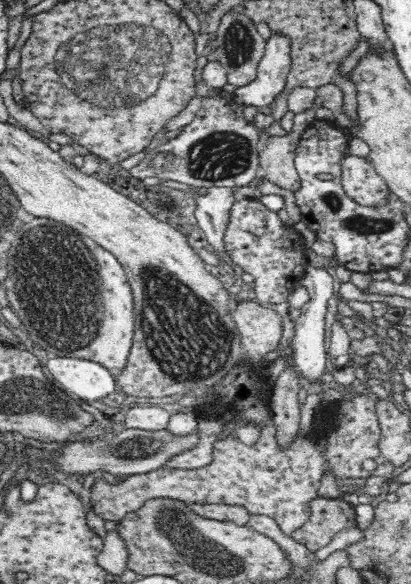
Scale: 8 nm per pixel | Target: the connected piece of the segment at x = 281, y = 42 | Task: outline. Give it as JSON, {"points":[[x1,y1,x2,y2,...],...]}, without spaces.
{"points":[[274,35,266,43,266,52,257,68,257,75,250,84,234,90,235,100,244,106,266,106,272,108,283,93,290,72,290,39]]}

